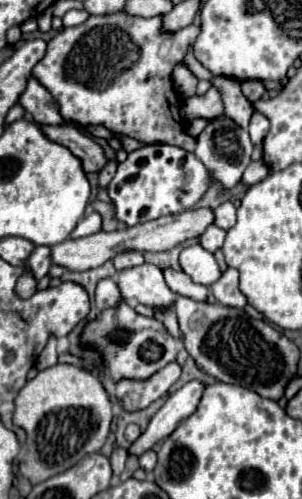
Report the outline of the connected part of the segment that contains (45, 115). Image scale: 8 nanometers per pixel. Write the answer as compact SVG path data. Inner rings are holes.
M27 77L27 87L19 95L19 105L25 109L27 115L31 115L33 121L41 125L61 125L63 119L59 115L57 103L53 101L51 93L39 85L35 77Z

